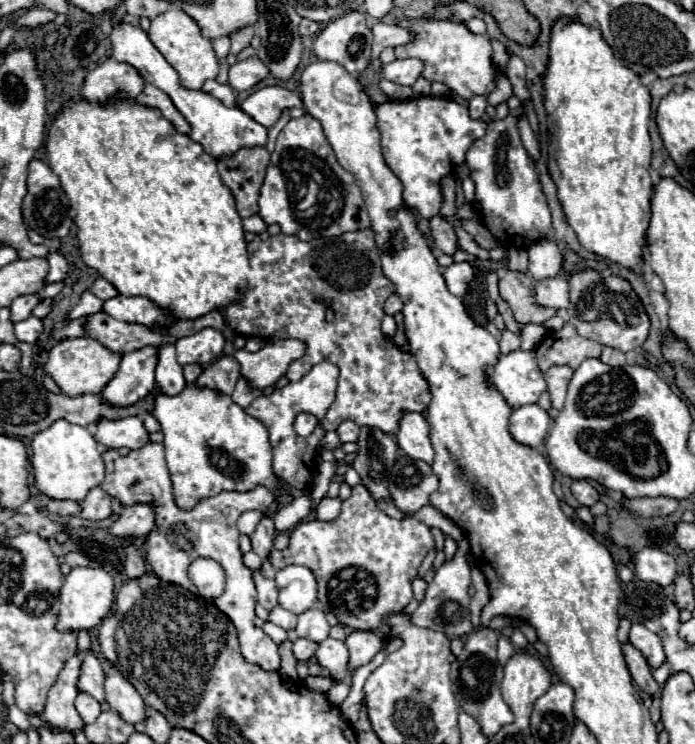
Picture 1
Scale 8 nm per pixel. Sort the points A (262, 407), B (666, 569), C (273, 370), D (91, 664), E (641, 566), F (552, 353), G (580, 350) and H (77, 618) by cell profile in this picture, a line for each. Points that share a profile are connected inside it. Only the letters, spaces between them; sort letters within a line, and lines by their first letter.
A
B E
C
D
F G
H

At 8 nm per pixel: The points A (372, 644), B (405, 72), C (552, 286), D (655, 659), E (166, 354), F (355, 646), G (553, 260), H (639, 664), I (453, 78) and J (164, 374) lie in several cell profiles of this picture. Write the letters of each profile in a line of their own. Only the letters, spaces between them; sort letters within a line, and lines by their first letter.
A F
B
C
D
E J
G
H
I

